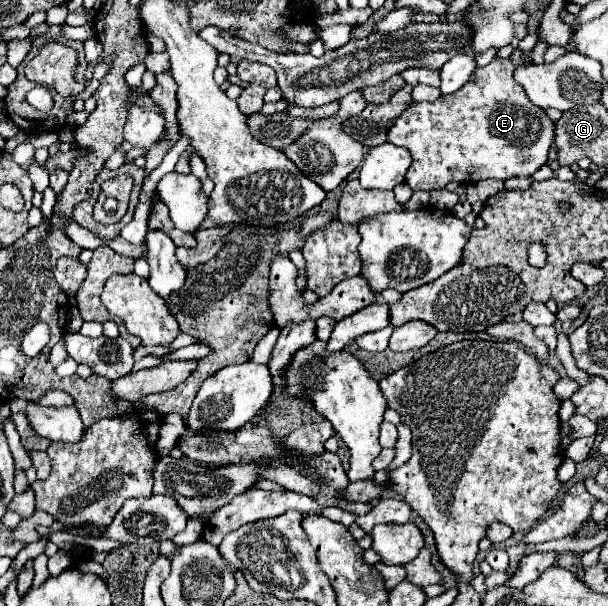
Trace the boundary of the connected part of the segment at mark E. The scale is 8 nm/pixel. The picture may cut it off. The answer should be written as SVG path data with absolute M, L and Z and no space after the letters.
M495 56L485 68L477 68L471 80L455 94L441 96L435 102L411 104L387 132L387 142L405 146L411 154L411 168L405 174L405 182L413 190L437 190L449 182L479 182L487 178L507 180L513 176L531 176L543 164L547 164L547 152L553 144L553 120L543 108L531 104L523 94L523 88L513 80L515 64L511 58Z

